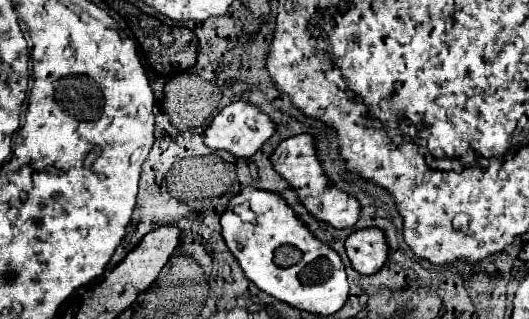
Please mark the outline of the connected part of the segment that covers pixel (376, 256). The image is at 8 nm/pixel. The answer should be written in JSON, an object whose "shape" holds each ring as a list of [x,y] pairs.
{"shape":[[[377,227],[353,231],[345,243],[345,249],[353,269],[361,275],[377,273],[389,259],[387,237]]]}

